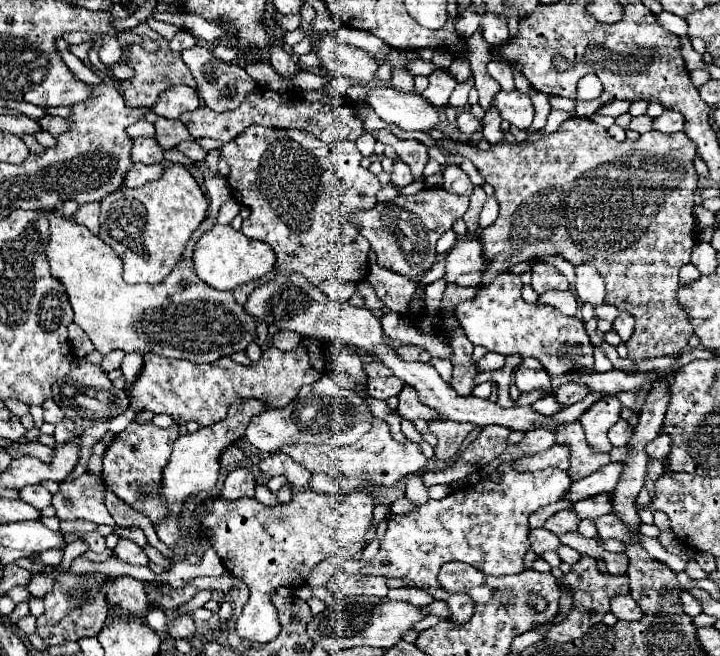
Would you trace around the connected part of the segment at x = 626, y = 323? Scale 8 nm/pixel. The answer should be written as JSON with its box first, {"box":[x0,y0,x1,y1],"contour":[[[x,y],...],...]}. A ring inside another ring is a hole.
{"box":[613,313,635,341],"contour":[[[621,313],[615,323],[613,323],[613,329],[619,333],[622,341],[628,341],[634,331],[635,320],[629,313]]]}

